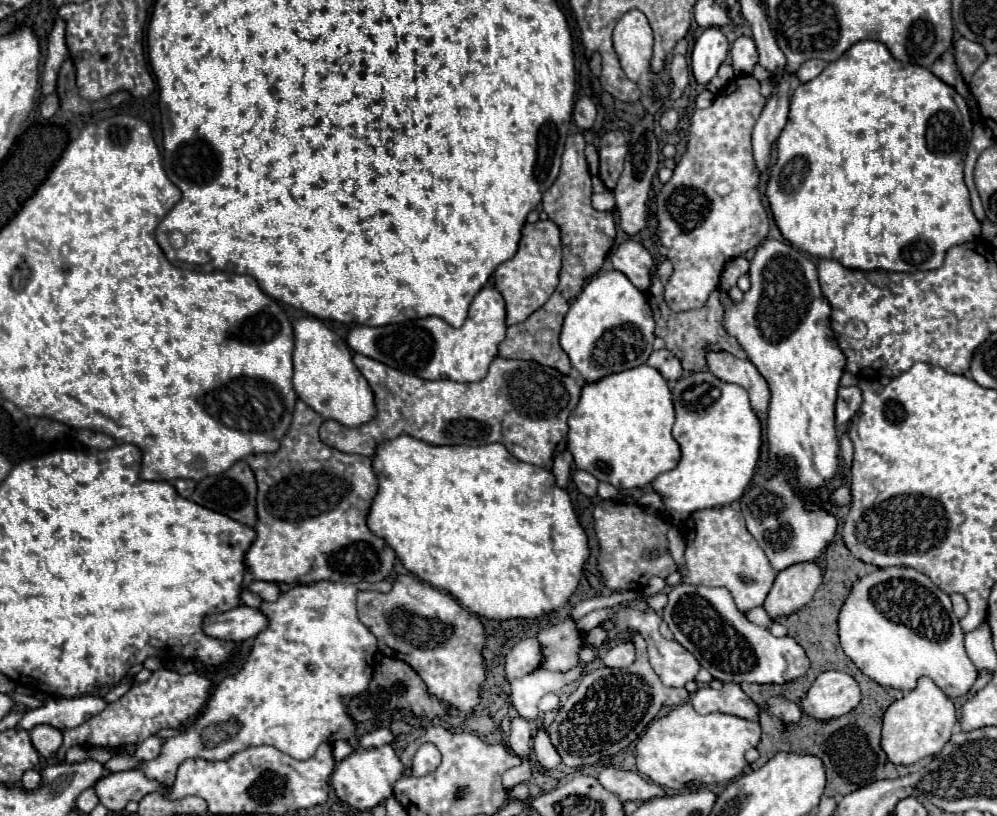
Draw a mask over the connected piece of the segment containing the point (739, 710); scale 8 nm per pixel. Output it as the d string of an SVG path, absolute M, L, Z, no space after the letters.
M733 682L725 684L721 690L713 690L711 686L699 688L691 696L691 704L699 714L723 712L723 714L735 714L747 720L757 720L757 714L759 714L759 708Z

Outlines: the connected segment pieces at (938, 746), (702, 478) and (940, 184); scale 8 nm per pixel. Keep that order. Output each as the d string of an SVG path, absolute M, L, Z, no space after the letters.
M921 676L921 680L911 692L907 692L901 700L895 700L887 708L883 716L881 746L893 764L909 766L925 756L939 754L953 734L955 722L957 722L955 702L949 696L945 696L945 692L941 692L941 688L933 684L933 680Z
M703 370L677 380L673 404L677 412L673 438L681 446L681 460L673 470L651 482L653 490L663 498L671 520L683 520L697 510L739 500L753 480L763 444L761 420L749 404L747 390Z
M861 40L849 48L839 60L831 62L815 80L801 84L791 98L789 120L777 140L777 164L771 168L767 182L767 198L781 234L797 248L819 256L839 260L847 268L857 270L889 270L889 272L919 272L935 270L943 264L945 252L957 244L971 242L981 236L981 224L971 210L969 190L963 180L963 158L971 134L971 118L965 98L933 72L919 64L901 64L885 44L877 40Z

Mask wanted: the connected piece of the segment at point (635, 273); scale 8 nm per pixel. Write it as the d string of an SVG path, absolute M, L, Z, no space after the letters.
M633 240L623 242L609 256L609 260L617 272L623 272L625 276L629 276L629 280L637 290L641 292L649 290L649 280L651 280L649 270L653 266L653 260L651 260L651 254L639 242L633 242Z

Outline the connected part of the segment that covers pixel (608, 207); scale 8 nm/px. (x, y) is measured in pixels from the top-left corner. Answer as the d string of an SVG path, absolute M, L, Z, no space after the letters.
M611 191L594 193L591 197L592 206L598 211L612 211L615 207L615 199Z

